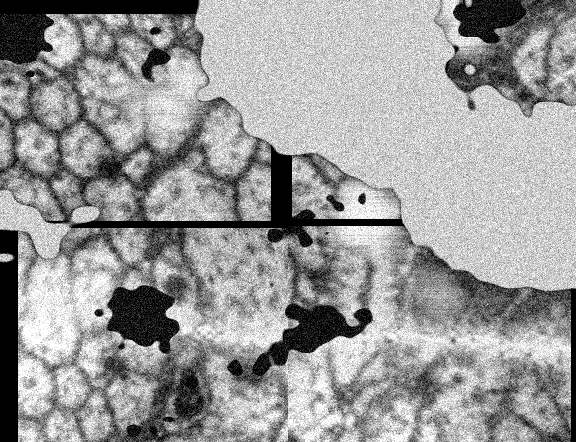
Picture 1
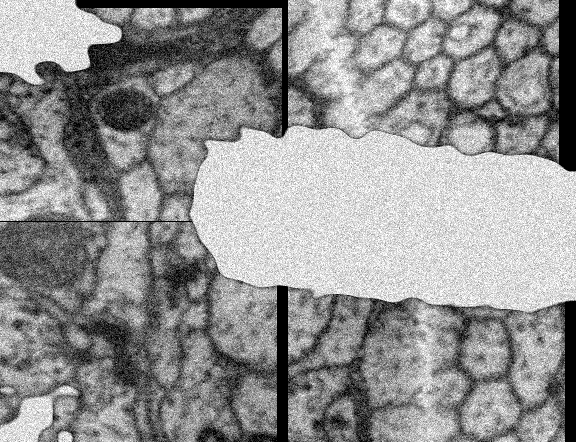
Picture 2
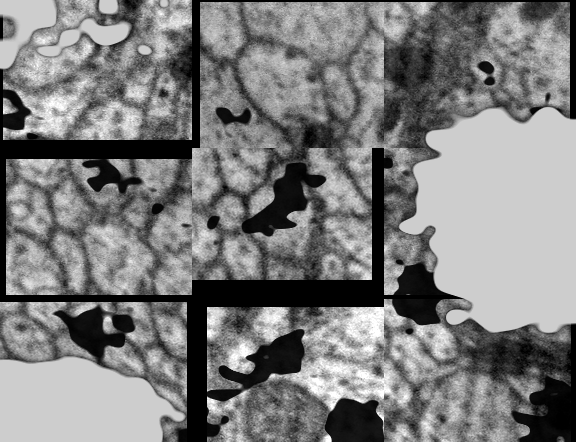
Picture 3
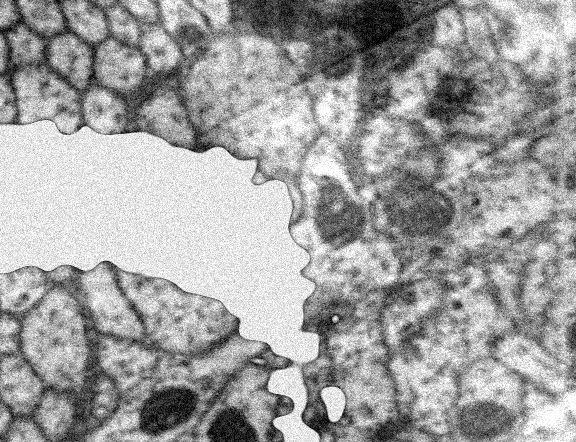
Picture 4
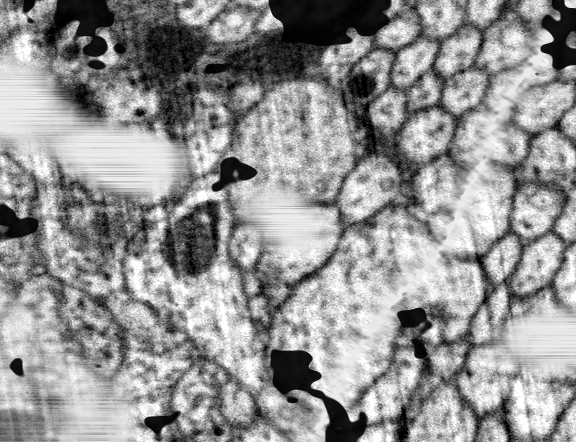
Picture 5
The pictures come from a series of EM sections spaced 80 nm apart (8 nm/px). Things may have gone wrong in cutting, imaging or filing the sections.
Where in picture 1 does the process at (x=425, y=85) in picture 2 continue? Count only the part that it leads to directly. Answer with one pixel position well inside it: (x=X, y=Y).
(x=96, y=40)

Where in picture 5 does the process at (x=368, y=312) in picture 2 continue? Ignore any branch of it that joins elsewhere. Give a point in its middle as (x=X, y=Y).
(x=388, y=399)

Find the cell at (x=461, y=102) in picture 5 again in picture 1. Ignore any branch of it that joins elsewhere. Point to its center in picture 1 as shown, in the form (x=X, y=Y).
(x=148, y=19)

